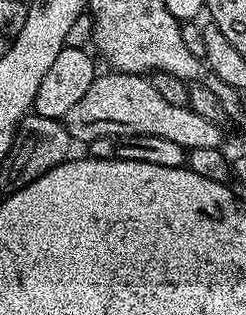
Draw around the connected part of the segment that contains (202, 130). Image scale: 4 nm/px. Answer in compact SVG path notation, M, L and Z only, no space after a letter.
M119 72L107 73L101 73L97 76L94 84L90 84L86 96L82 96L82 100L78 100L78 104L74 104L74 108L70 108L70 112L62 119L64 125L68 127L68 135L77 143L87 144L98 140L102 136L145 134L146 136L162 136L166 140L174 140L174 144L181 146L185 152L196 148L216 148L221 145L219 128L206 115L192 110L191 105L179 106L178 104L168 103L159 94L158 88L152 86L147 77Z

